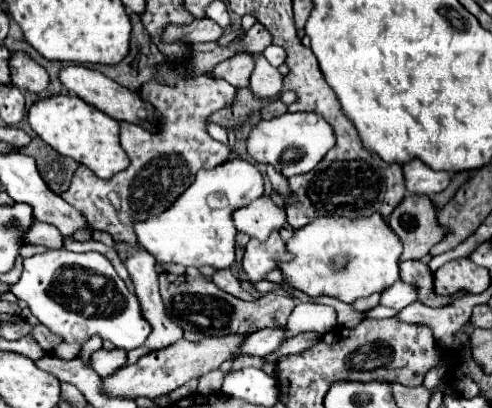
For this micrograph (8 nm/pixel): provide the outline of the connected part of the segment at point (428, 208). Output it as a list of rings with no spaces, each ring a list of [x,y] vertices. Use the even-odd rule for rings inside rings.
[[[408,195],[394,209],[388,225],[404,245],[402,261],[422,259],[448,233],[438,223],[438,209],[424,195]]]

